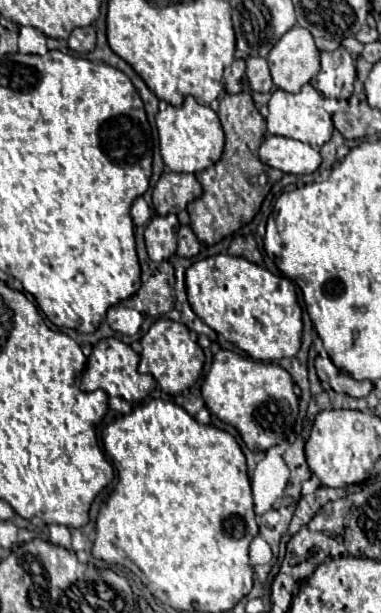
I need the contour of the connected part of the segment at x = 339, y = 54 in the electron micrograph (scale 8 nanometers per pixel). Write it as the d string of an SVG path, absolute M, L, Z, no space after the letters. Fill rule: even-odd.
M339 46L331 52L321 52L321 70L311 80L311 86L325 98L347 100L353 94L355 62L351 54Z

